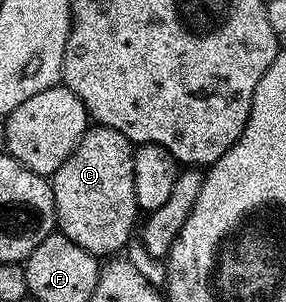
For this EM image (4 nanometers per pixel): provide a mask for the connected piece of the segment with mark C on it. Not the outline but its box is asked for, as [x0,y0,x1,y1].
[50,125,137,256]

